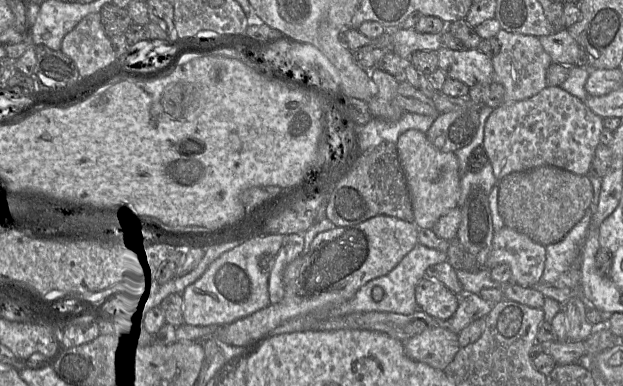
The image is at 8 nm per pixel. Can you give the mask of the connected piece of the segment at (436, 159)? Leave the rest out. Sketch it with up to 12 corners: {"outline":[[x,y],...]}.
{"outline":[[410,129],[396,146],[413,222],[432,229],[458,206],[457,156]]}

